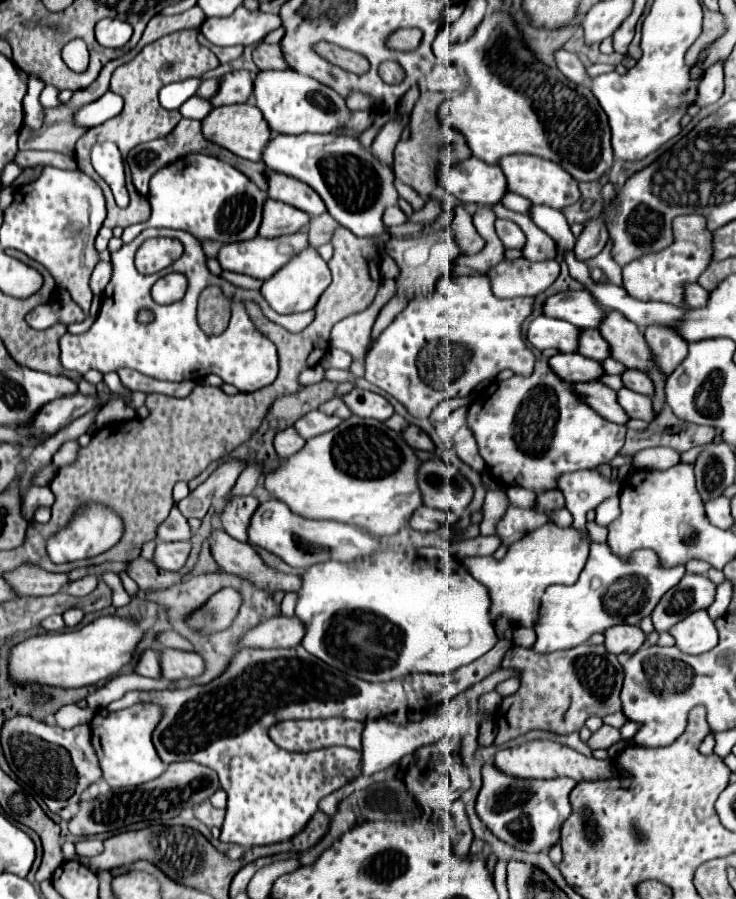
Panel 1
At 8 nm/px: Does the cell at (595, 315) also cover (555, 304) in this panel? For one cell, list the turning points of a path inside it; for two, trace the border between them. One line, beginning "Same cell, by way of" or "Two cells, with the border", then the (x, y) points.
Same cell, by way of (571, 305)

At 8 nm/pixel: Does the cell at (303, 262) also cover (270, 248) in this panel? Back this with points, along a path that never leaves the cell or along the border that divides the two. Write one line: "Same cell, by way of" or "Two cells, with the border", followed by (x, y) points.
Two cells, with the border (263, 280), (268, 280), (274, 273), (279, 272), (284, 265), (288, 264), (288, 261), (291, 261), (298, 253), (308, 248), (310, 243)

